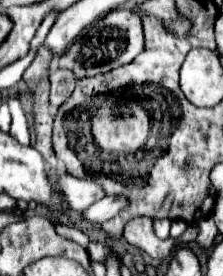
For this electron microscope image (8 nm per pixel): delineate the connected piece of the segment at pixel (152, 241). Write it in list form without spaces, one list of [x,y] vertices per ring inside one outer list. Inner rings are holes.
[[[136,218],[132,220],[126,230],[124,230],[124,238],[128,240],[128,244],[140,248],[146,256],[150,256],[152,260],[164,260],[172,254],[172,250],[180,244],[192,244],[196,240],[198,234],[198,226],[190,226],[180,238],[166,238],[160,240],[154,230],[152,230],[152,220],[150,218]]]

